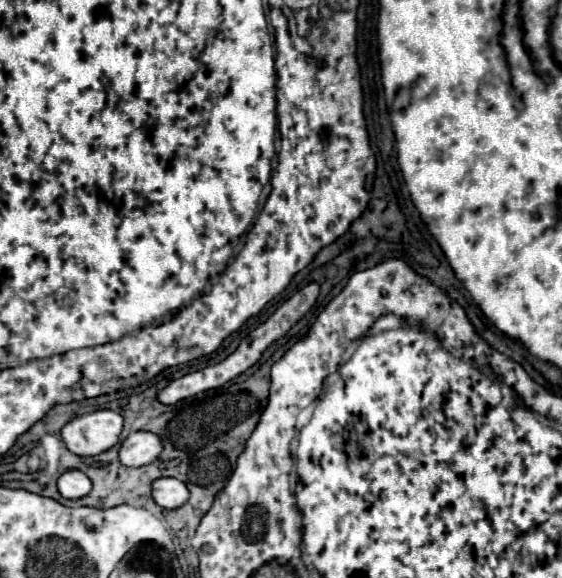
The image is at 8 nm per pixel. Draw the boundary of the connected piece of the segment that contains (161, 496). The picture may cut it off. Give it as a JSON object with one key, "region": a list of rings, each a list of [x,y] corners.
{"region":[[[163,477],[153,481],[153,501],[163,509],[177,509],[189,499],[189,491],[185,483],[173,477]]]}

